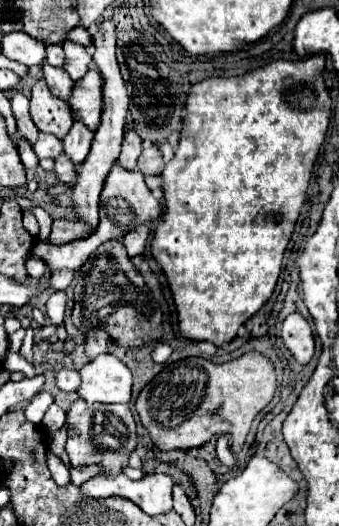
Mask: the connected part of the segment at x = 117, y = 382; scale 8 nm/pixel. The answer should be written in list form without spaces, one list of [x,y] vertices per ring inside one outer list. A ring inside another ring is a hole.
[[[98,355],[80,369],[82,385],[76,391],[86,403],[128,403],[132,373],[114,355]]]

